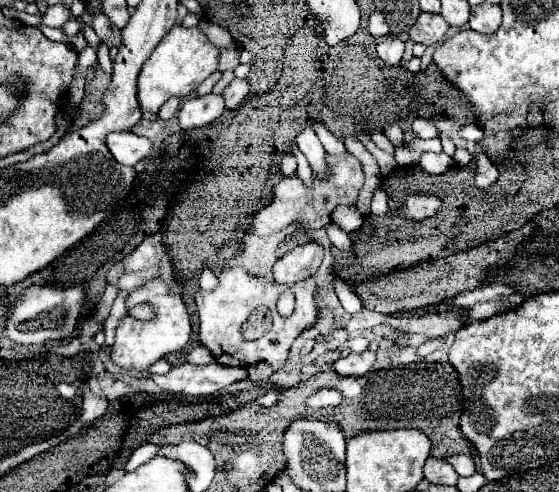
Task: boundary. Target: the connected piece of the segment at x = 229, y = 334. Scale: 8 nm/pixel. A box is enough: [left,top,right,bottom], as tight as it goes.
[195,268,317,370]

